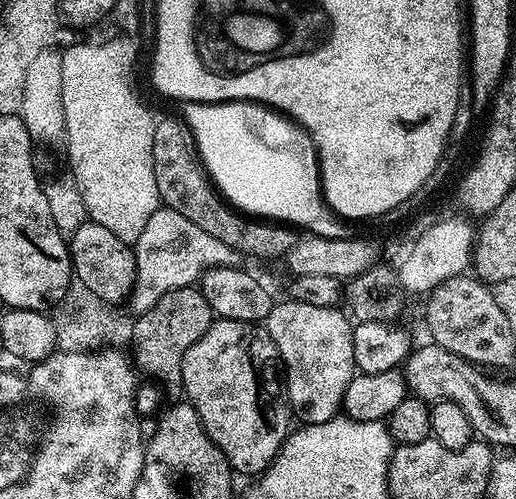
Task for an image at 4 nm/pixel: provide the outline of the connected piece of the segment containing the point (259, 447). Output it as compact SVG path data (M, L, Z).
M216 319L209 330L205 330L205 334L201 334L201 338L193 342L189 350L185 350L181 374L186 403L195 407L209 438L219 447L221 454L225 454L232 469L252 478L266 472L279 455L292 427L291 420L293 421L279 351L273 338L269 338L266 327L249 322Z

